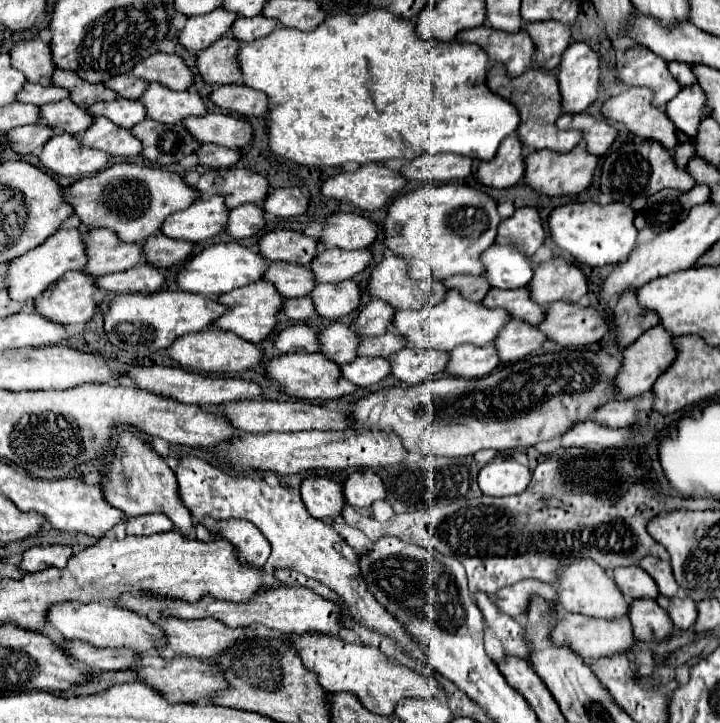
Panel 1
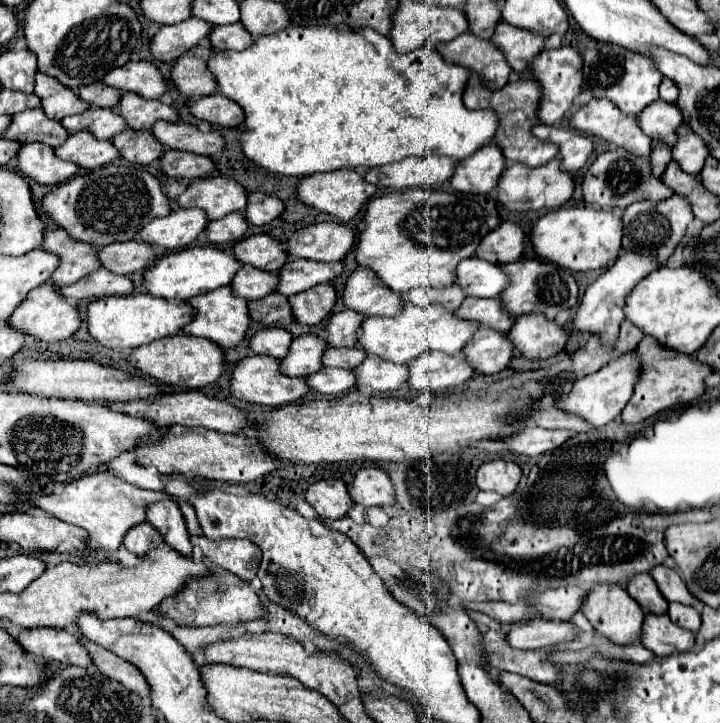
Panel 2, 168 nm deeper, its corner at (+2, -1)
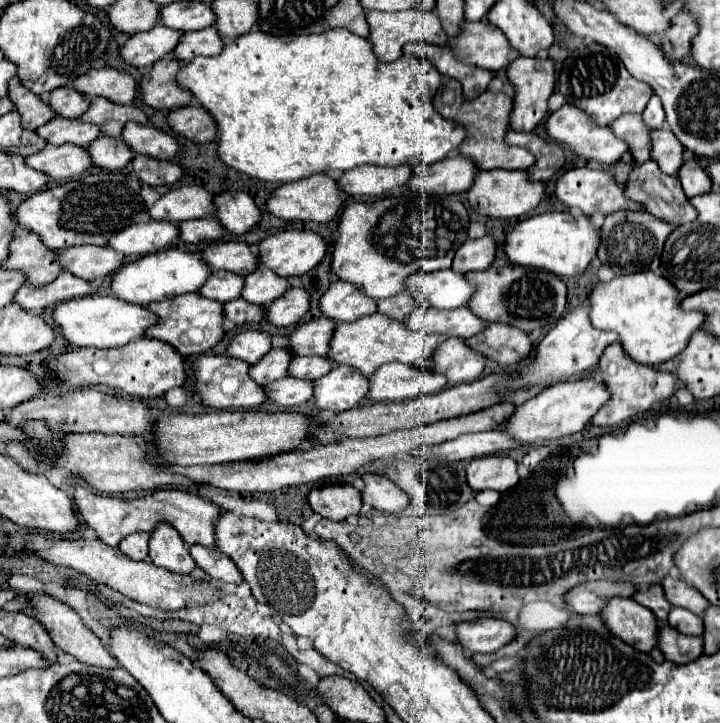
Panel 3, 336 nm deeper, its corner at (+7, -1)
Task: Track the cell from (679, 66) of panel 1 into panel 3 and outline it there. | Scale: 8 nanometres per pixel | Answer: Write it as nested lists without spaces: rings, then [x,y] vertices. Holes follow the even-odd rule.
[[[653,95],[645,107],[645,111],[641,113],[645,125],[649,129],[661,129],[663,123],[665,123],[665,111],[663,111],[663,105],[659,103],[659,97]]]

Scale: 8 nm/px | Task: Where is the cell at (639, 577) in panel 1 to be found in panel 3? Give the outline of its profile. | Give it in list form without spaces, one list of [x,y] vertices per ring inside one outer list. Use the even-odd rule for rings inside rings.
[[[655,585],[655,587],[649,587],[649,589],[639,589],[633,597],[637,603],[641,603],[643,607],[651,609],[655,613],[655,617],[665,623],[667,621],[667,615],[671,611],[671,603],[665,599],[663,595],[663,587],[661,585]]]

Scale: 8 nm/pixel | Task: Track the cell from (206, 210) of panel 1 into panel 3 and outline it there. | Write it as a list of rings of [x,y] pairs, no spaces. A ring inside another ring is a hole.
[[[147,221],[147,223],[135,223],[111,235],[111,239],[107,241],[107,247],[115,249],[125,257],[131,257],[131,255],[143,257],[165,249],[177,239],[179,239],[179,227],[175,223]]]

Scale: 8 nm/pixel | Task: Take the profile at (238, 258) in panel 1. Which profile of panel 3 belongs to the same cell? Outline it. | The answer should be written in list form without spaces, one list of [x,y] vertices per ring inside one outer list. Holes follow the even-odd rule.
[[[177,249],[157,251],[151,255],[145,255],[137,261],[131,261],[127,265],[121,265],[119,271],[113,273],[111,293],[113,293],[113,297],[117,297],[121,301],[135,303],[135,305],[147,305],[147,303],[153,303],[153,301],[159,301],[165,297],[175,297],[175,295],[197,291],[209,273],[211,271],[203,263],[203,259],[199,259],[193,253],[185,253],[185,251],[177,251]]]

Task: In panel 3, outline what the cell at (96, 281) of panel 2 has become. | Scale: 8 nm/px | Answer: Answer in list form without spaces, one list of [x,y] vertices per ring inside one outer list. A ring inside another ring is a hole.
[[[63,271],[47,285],[33,287],[33,285],[21,285],[19,291],[13,297],[13,303],[17,303],[25,311],[43,311],[45,307],[53,307],[61,301],[73,299],[73,297],[85,297],[95,293],[97,287],[91,285],[85,279],[75,279],[73,275],[67,275]]]

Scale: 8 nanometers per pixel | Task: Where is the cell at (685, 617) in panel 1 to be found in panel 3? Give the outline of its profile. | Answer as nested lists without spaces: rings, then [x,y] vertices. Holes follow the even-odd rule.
[[[681,607],[671,609],[669,625],[673,629],[677,629],[679,633],[685,633],[685,635],[701,635],[703,633],[703,619],[693,615],[687,609],[681,609]]]

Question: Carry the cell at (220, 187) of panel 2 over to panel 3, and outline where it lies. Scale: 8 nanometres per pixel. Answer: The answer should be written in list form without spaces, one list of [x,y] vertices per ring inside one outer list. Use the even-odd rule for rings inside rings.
[[[177,187],[167,191],[153,207],[147,209],[151,219],[179,223],[185,219],[201,219],[211,215],[211,193],[203,187]]]

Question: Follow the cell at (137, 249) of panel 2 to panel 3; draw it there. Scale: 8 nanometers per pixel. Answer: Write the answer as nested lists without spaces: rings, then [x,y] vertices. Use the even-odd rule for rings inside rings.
[[[81,245],[57,251],[57,261],[63,271],[85,281],[101,281],[105,275],[115,273],[123,265],[123,257],[109,247]]]

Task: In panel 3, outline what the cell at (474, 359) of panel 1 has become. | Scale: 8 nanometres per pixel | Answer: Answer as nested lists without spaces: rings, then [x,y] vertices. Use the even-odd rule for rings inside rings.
[[[387,363],[369,377],[367,399],[383,403],[405,401],[439,393],[445,385],[447,379],[443,379],[443,375],[433,375],[433,371],[421,371],[405,363]]]

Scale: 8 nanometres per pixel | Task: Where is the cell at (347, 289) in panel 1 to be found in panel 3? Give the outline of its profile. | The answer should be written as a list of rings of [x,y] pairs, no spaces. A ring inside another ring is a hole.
[[[289,287],[265,309],[265,319],[275,327],[293,327],[309,311],[309,295],[303,287]]]

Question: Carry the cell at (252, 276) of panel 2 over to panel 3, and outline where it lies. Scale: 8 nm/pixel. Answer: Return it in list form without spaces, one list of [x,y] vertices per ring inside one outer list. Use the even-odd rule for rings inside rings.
[[[211,271],[205,285],[197,293],[201,297],[225,303],[239,297],[239,287],[243,287],[243,277],[229,275],[225,271]]]

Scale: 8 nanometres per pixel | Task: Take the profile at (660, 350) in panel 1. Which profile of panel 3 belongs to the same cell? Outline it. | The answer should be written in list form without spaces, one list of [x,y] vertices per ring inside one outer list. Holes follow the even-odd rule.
[[[595,377],[557,383],[553,387],[543,389],[539,395],[527,399],[525,403],[515,405],[515,411],[511,413],[507,423],[501,423],[497,427],[497,431],[511,435],[515,441],[525,443],[525,445],[559,439],[563,435],[573,435],[577,431],[583,431],[589,425],[595,411],[607,399],[609,399],[607,387],[603,387],[603,383],[599,379],[595,379]]]

